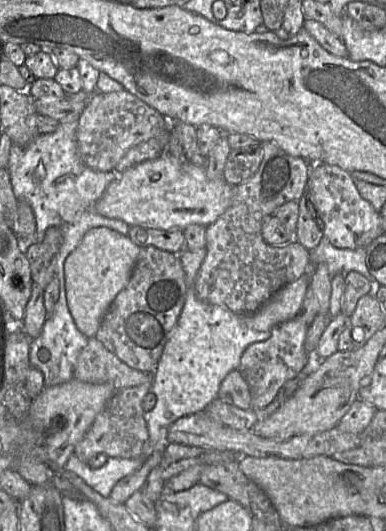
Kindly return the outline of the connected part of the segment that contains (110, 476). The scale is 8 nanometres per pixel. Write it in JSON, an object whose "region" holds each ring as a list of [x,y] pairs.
{"region":[[[73,453],[65,468],[79,476],[89,487],[101,496],[109,498],[113,487],[122,478],[134,474],[142,467],[146,458],[115,458],[109,457],[107,462],[98,469],[91,468],[89,463],[82,462]]]}

